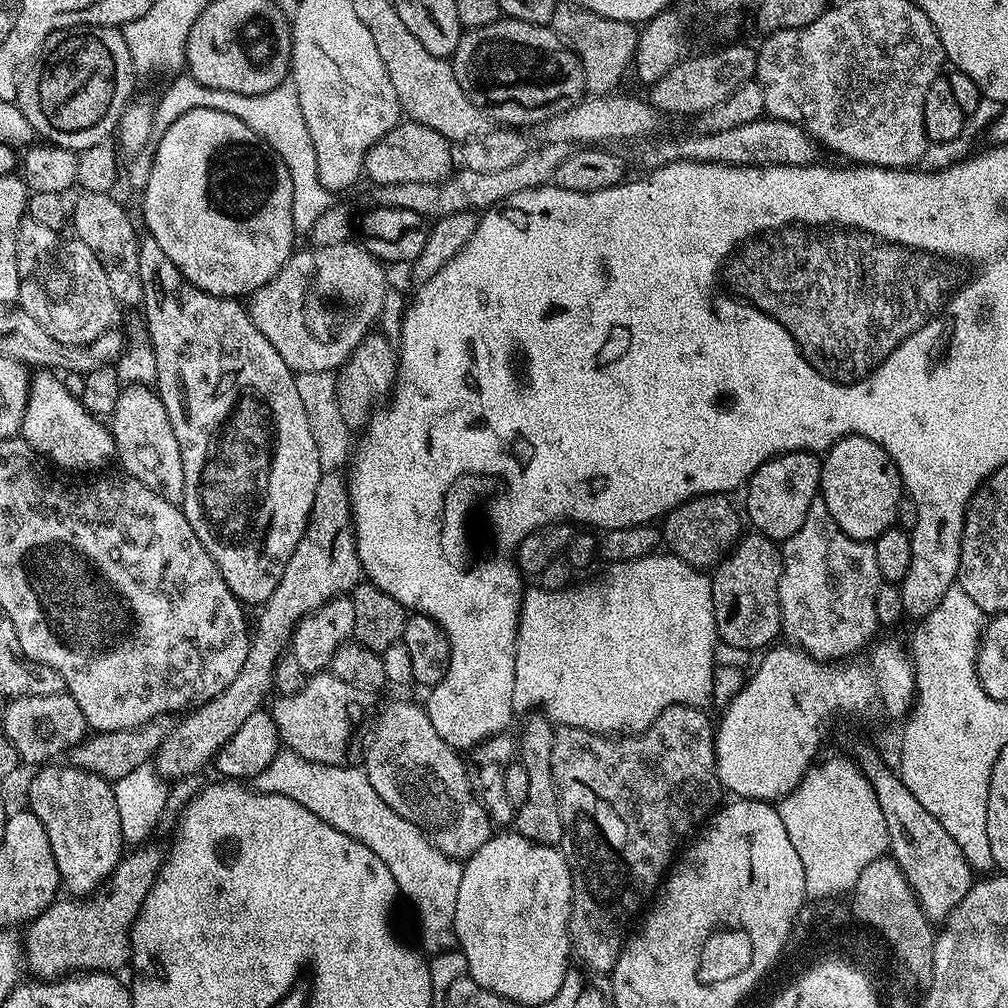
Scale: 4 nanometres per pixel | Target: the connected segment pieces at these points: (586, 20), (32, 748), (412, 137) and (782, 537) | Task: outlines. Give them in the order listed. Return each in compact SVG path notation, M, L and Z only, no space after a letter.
M574 2L557 3L550 25L564 39L570 51L580 59L584 71L584 86L592 94L608 94L620 84L624 75L629 75L636 59L638 28L627 20L611 20L602 14L594 14Z
M67 691L9 699L2 724L3 736L12 743L21 761L25 765L36 764L35 766L47 765L53 758L80 743L90 732L82 710L78 710L78 702L74 702L74 698Z
M405 119L396 124L366 154L363 175L372 179L373 185L394 182L438 182L447 180L454 171L453 145L438 130Z
M787 452L758 466L746 485L748 493L744 496L743 511L746 513L747 523L749 520L755 531L777 542L786 541L798 534L810 511L810 502L818 498L821 463L821 457L815 452Z

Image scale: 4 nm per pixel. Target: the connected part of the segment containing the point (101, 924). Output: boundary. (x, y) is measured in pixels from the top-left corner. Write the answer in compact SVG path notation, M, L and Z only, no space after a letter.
M141 843L121 856L111 876L92 895L57 898L41 916L27 925L28 933L22 936L22 956L27 967L28 964L32 967L33 977L47 982L82 971L112 972L129 963L132 927L166 855L163 847L160 849L152 843Z

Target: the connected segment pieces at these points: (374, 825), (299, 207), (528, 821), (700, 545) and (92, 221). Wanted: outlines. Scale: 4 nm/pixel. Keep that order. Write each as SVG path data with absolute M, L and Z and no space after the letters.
M282 750L274 762L262 770L262 774L254 777L254 788L255 791L278 794L306 806L310 814L318 814L318 818L342 830L342 834L360 840L374 850L374 854L386 862L386 870L394 874L399 895L403 899L405 896L416 911L416 920L424 935L423 951L428 951L428 954L453 951L457 947L454 902L458 902L463 863L442 854L442 850L429 842L427 834L414 826L414 822L406 822L402 814L394 814L394 810L378 798L378 790L370 786L370 778L363 767L352 767L310 762L298 754Z
M176 74L164 88L160 101L155 101L152 114L152 135L159 138L182 118L182 114L190 114L190 110L209 108L222 110L222 114L234 114L254 134L258 134L268 147L280 155L282 162L292 175L294 182L294 202L292 203L292 221L297 233L311 233L314 222L326 214L326 210L334 203L334 193L318 178L318 158L314 158L314 146L310 142L310 130L306 130L306 118L302 118L302 102L298 102L298 90L291 78L283 80L274 90L266 90L266 94L238 96L226 92L215 92L199 84L191 74Z
M532 714L525 720L528 721L525 722L520 736L518 735L518 756L526 766L526 774L530 774L530 790L526 794L526 802L518 805L514 816L514 828L521 836L534 841L535 844L556 846L563 841L566 824L562 819L560 797L552 774L554 724L543 714Z
M724 494L714 496L695 496L694 499L679 504L673 512L668 513L662 520L663 543L672 547L669 548L671 555L677 556L679 560L685 560L692 568L701 570L711 569L720 563L729 552L736 546L736 541L742 535L740 529L740 520L742 524L742 516L736 508L731 504L729 497Z
M81 191L80 197L70 208L70 228L75 239L80 240L90 250L94 250L94 258L102 262L102 270L106 270L106 279L110 285L110 294L117 305L139 305L143 301L142 278L138 274L138 250L140 240L136 236L136 228L128 217L128 212L115 200L115 195L107 192Z

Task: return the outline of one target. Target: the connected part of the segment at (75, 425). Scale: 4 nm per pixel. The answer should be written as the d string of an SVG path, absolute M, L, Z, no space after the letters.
M40 370L31 377L28 405L20 431L22 439L37 456L49 465L57 464L60 468L80 472L72 474L96 474L116 460L116 443L109 425L101 417L88 413L80 397L70 394L70 390L64 388L63 379L52 370Z

